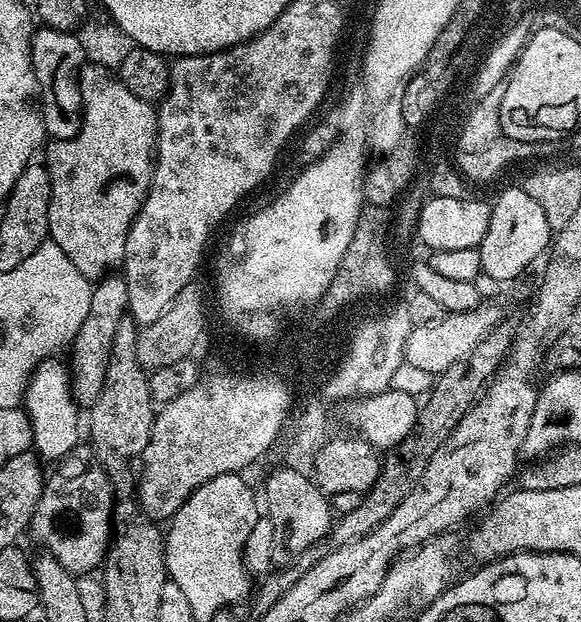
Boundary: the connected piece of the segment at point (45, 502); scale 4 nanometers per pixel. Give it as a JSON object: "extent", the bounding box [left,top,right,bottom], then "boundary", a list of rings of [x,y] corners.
{"extent":[30,469,114,575],"boundary":[[[88,469],[77,477],[45,480],[44,490],[32,512],[30,534],[49,557],[77,575],[99,566],[114,536],[114,494],[104,470]]]}

